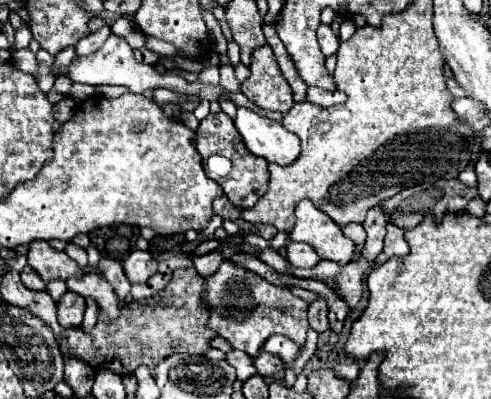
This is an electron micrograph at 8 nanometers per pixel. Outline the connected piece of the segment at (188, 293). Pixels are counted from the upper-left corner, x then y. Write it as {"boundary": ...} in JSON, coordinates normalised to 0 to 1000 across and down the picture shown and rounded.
{"boundary":[[[395,669],[354,674],[354,694],[342,709],[342,719],[334,719],[326,734],[318,734],[305,749],[269,754],[269,759],[253,764],[248,784],[236,805],[220,805],[212,789],[204,789],[200,810],[183,840],[175,840],[167,830],[167,820],[134,825],[134,845],[126,850],[126,875],[134,885],[147,885],[147,890],[171,900],[191,925],[212,920],[212,925],[224,925],[240,940],[265,940],[281,915],[305,920],[305,935],[314,940],[314,920],[322,915],[322,905],[330,905],[334,895],[342,895],[350,885],[411,890],[420,875],[428,875],[428,850],[440,845],[440,835],[420,820],[424,794],[420,794],[420,764],[411,759],[411,724],[415,724],[415,699],[399,684]]]}

